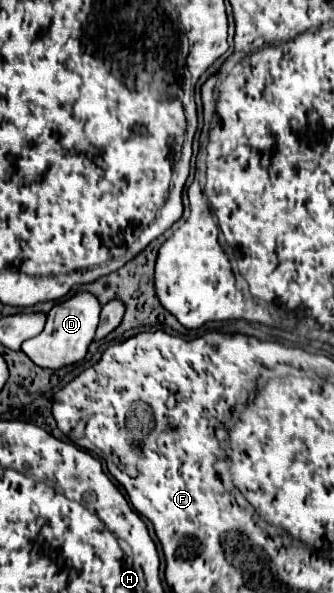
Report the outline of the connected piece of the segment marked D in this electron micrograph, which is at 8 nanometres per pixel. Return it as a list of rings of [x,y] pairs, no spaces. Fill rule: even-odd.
[[[77,290],[71,298],[59,302],[51,308],[51,312],[47,316],[45,330],[39,336],[25,340],[21,350],[41,368],[63,368],[67,364],[79,362],[85,358],[87,348],[95,338],[99,314],[101,314],[99,300],[85,290]]]

